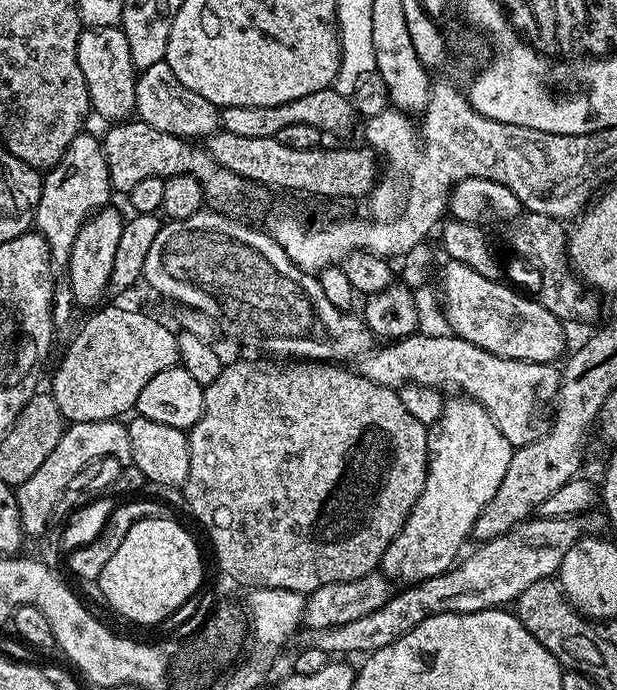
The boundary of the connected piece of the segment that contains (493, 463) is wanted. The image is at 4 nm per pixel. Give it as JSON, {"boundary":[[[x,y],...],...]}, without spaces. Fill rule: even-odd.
{"boundary":[[[449,399],[440,419],[431,425],[428,433],[428,473],[422,486],[422,494],[412,507],[402,530],[393,538],[386,554],[380,559],[379,571],[383,572],[389,581],[407,586],[420,584],[426,578],[434,578],[453,567],[461,555],[460,547],[466,542],[469,543],[478,514],[482,514],[482,510],[494,498],[498,486],[502,486],[502,478],[506,474],[506,466],[510,466],[513,451],[512,444],[506,442],[506,437],[502,430],[498,430],[494,418],[490,418],[488,411],[477,400]]]}

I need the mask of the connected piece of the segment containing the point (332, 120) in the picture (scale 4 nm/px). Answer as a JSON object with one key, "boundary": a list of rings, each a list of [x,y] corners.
{"boundary":[[[330,88],[314,90],[314,94],[306,94],[306,98],[294,98],[294,102],[282,102],[282,106],[226,106],[220,109],[220,128],[230,134],[239,134],[245,138],[270,138],[278,134],[286,126],[298,126],[298,122],[306,122],[306,126],[314,126],[322,134],[328,132],[344,132],[352,124],[352,103],[349,97],[338,94]]]}

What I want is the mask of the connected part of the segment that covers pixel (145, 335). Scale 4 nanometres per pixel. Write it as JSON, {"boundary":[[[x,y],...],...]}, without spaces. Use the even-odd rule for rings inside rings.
{"boundary":[[[97,307],[93,311],[97,312],[77,330],[76,337],[69,342],[64,358],[52,376],[50,391],[68,424],[114,420],[123,417],[123,412],[131,413],[146,382],[150,382],[150,378],[162,370],[177,367],[180,359],[177,333],[171,332],[162,321],[144,312],[135,312],[132,308],[104,307]]]}

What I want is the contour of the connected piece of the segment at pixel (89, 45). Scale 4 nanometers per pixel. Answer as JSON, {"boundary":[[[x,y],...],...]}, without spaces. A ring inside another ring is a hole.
{"boundary":[[[84,28],[78,38],[78,66],[82,70],[82,78],[86,78],[88,102],[93,113],[96,112],[107,122],[124,122],[136,111],[136,78],[138,69],[130,58],[130,42],[126,42],[124,29],[115,28]]]}

